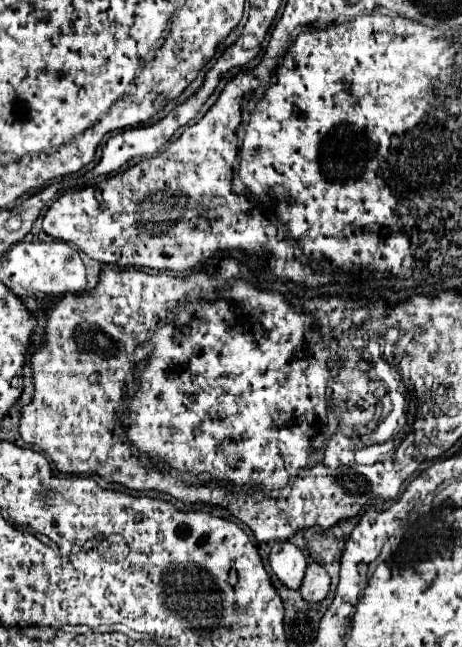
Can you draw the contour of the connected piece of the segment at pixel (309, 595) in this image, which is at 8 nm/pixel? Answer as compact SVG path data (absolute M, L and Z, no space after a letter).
M310 563L300 587L300 595L304 597L304 601L320 603L326 597L328 589L330 589L330 577L324 571L324 567L318 563Z

